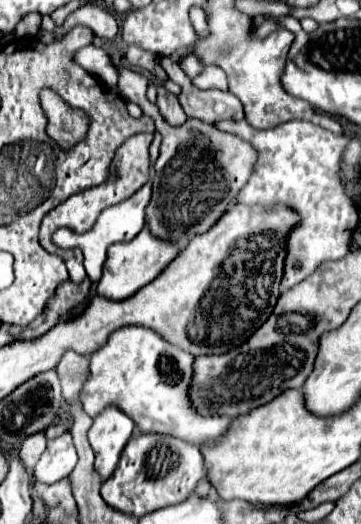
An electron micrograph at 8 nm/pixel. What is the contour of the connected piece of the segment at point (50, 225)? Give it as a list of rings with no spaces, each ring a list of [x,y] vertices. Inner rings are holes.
[[[136,133],[132,137],[128,137],[118,149],[116,149],[116,157],[112,159],[112,169],[114,175],[110,175],[110,179],[98,187],[92,187],[92,189],[86,189],[78,195],[72,195],[70,199],[66,199],[62,205],[58,205],[56,209],[52,209],[42,225],[40,225],[40,245],[48,251],[48,253],[54,253],[58,257],[64,259],[66,267],[68,267],[68,273],[70,273],[70,281],[72,283],[82,283],[86,279],[86,271],[84,271],[84,265],[82,265],[82,251],[80,249],[70,249],[70,251],[60,251],[52,241],[52,233],[58,229],[58,227],[68,227],[76,233],[86,233],[92,229],[92,225],[96,223],[98,215],[110,207],[110,205],[116,205],[124,199],[128,199],[130,195],[134,195],[146,181],[148,181],[148,169],[150,169],[150,159],[148,159],[148,147],[152,143],[152,135],[150,133]]]

